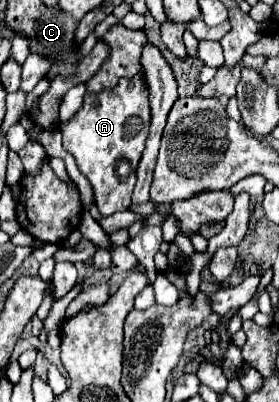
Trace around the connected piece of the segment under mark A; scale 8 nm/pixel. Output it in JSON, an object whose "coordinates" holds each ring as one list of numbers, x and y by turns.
{"coordinates":[[136,76,132,80,120,80,116,88,108,88,98,94,86,94,84,104,76,112,76,116,68,124,60,126,64,134,64,148,76,158,80,172,90,180,96,196,96,206,102,216,110,216,130,206,132,188,136,184,136,166,142,156,144,142,148,138,148,126,150,126,150,106,148,106,148,90,142,84,142,76]]}

